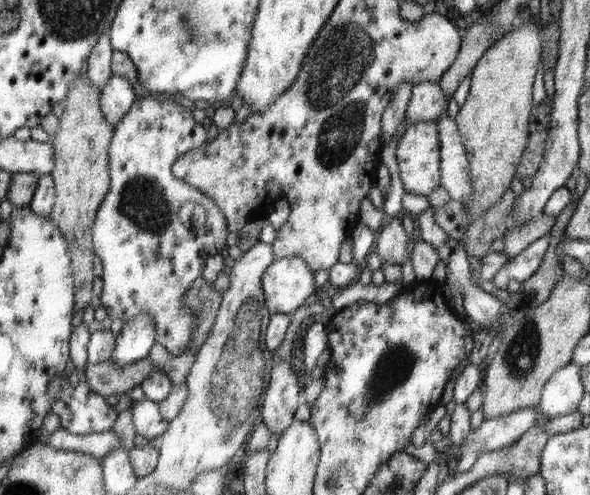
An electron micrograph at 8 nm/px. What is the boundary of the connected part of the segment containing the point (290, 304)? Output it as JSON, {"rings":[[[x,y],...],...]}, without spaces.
{"rings":[[[294,255],[274,259],[262,278],[262,289],[270,314],[288,315],[316,292],[316,282],[310,265]]]}

